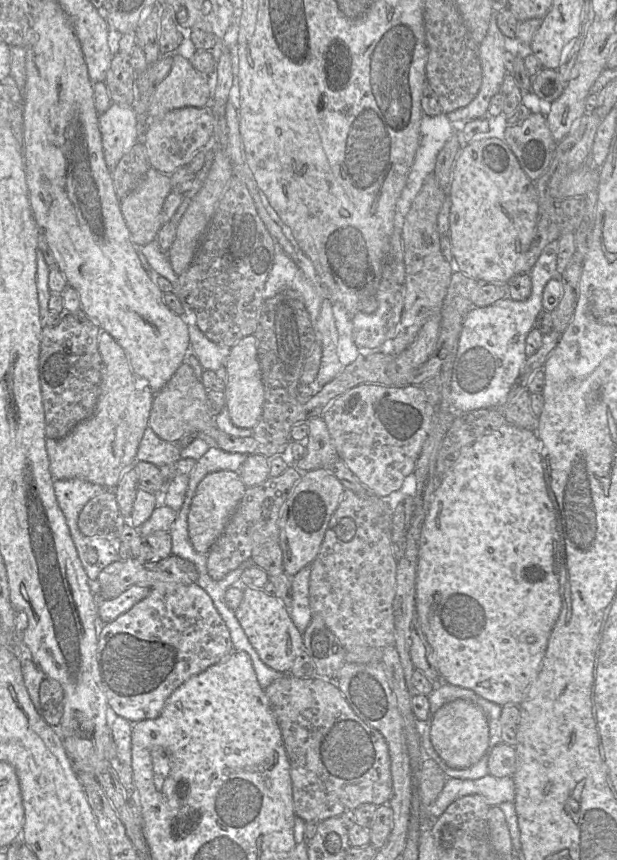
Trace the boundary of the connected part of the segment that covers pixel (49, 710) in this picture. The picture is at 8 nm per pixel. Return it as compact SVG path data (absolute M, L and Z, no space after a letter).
M45 678L39 688L40 710L44 721L58 730L64 712L64 691L61 684Z

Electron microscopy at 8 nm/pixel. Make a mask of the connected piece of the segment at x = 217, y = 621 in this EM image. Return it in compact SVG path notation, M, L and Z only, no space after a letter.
M163 584L148 588L151 588L150 593L144 599L136 603L127 612L118 616L115 620L101 625L98 632L97 661L108 707L113 710L115 715L128 720L130 723L157 718L161 714L170 695L179 686L208 667L223 661L234 651L229 629L215 608L211 597L198 584Z

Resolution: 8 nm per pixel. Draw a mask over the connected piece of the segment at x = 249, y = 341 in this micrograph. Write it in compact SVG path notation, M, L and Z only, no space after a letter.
M249 335L238 341L229 350L226 359L227 384L224 389L225 407L232 423L242 429L253 429L259 422L264 403L264 387L257 357L256 338Z

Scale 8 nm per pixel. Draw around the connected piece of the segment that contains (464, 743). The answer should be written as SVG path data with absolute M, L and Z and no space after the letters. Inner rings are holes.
M459 699L446 703L431 718L430 740L436 753L450 768L471 767L481 759L489 745L487 718L469 701Z

